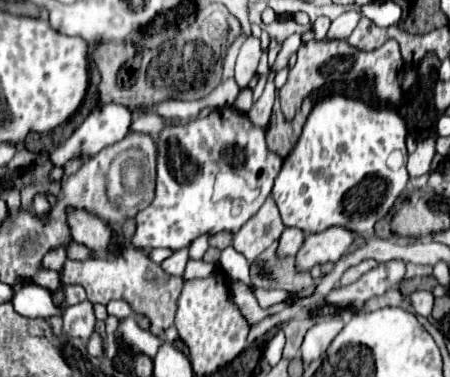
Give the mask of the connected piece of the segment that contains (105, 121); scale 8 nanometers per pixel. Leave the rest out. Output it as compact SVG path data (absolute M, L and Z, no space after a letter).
M105 104L97 106L85 122L49 154L53 166L65 166L73 158L81 156L83 160L93 158L105 146L111 146L123 140L129 132L131 112L119 104Z

